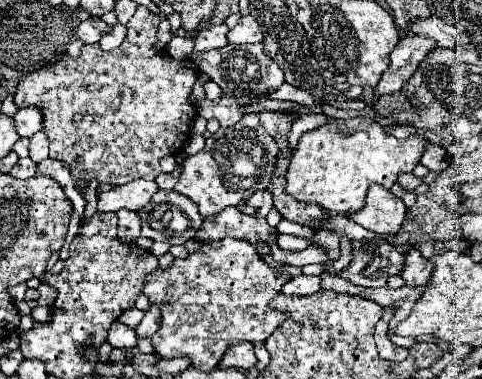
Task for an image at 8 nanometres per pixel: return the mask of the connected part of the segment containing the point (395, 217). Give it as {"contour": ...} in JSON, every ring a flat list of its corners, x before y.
{"contour":[[372,185,364,209,350,215,350,219,372,233,396,235,406,219,406,205,390,189]]}

